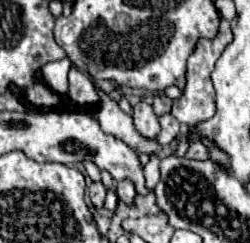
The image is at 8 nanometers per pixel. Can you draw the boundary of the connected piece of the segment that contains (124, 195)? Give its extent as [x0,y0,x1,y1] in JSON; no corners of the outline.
[116,180,136,208]

